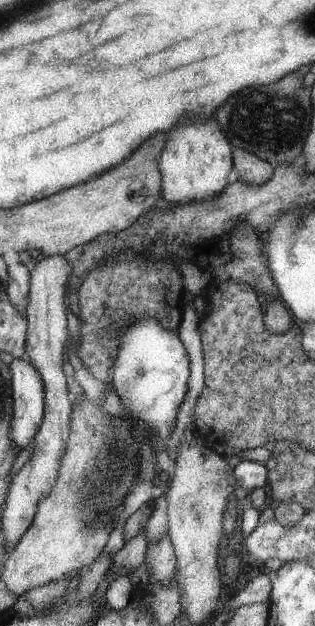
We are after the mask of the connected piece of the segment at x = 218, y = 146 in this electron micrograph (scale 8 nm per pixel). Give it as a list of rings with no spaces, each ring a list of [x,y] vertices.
[[[213,120],[183,122],[169,132],[171,140],[163,147],[160,157],[162,193],[171,204],[198,203],[219,195],[227,188],[227,172],[231,170],[231,147]]]

